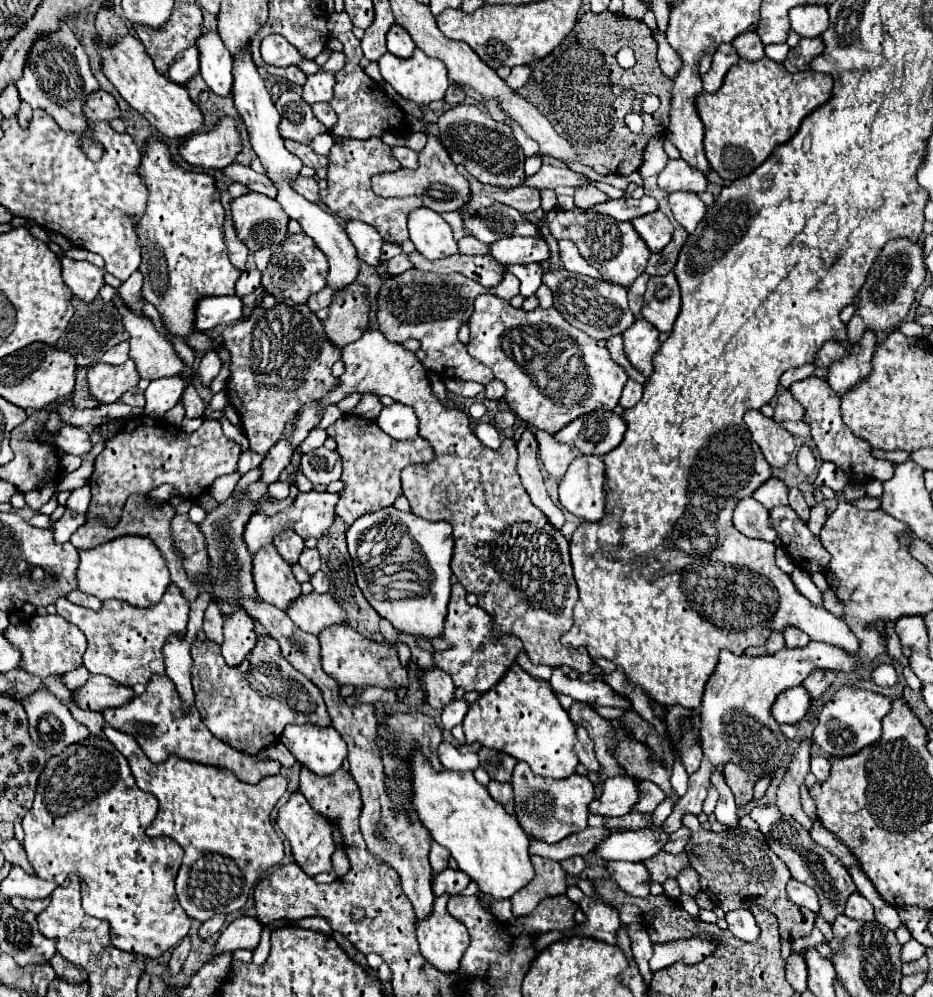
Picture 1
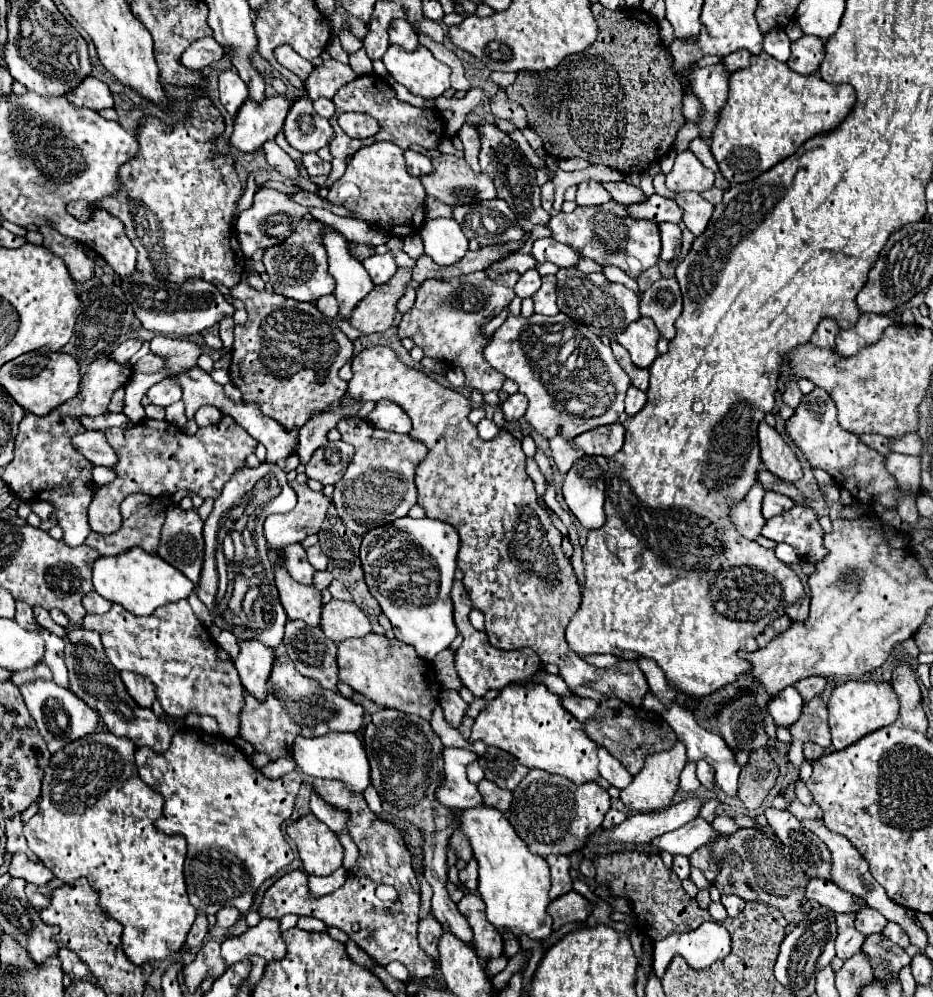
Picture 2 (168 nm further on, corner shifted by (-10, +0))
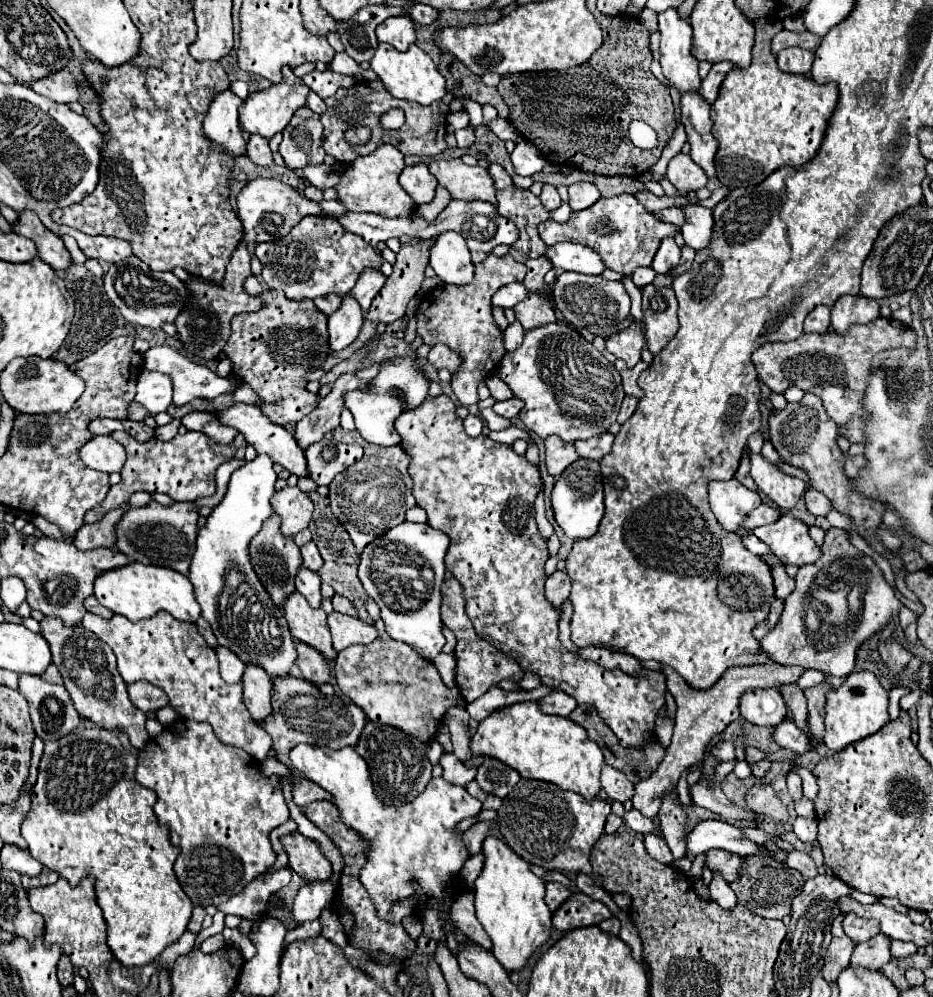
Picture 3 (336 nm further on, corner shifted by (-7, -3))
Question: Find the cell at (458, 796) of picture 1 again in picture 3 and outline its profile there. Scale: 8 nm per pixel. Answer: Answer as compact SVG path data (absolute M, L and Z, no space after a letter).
M489 837L483 843L485 865L475 881L475 909L485 933L491 937L493 957L507 973L521 971L531 955L551 935L551 911L545 907L545 881L529 871L529 863L511 851L503 839Z

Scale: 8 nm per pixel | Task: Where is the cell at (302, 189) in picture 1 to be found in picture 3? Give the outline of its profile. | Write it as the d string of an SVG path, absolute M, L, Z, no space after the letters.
M251 135L247 141L247 157L263 167L271 167L273 165L273 157L271 157L271 149L269 149L269 141L263 139L261 135Z

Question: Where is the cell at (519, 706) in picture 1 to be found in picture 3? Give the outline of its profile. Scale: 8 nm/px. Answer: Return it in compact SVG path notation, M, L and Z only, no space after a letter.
M535 701L503 707L483 719L471 739L471 751L473 755L495 757L501 763L507 763L511 769L519 771L521 777L555 783L561 789L575 791L587 801L595 799L601 791L601 749L589 739L583 727L571 723L567 717L551 717L541 713Z

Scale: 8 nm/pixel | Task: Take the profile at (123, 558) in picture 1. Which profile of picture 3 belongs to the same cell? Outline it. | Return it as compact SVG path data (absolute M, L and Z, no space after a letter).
M129 563L121 569L101 573L95 579L95 597L103 607L111 609L117 615L127 617L129 621L147 619L157 615L159 611L165 611L173 615L177 621L187 621L187 623L195 623L197 617L201 615L201 607L195 601L191 581L185 575L155 565Z

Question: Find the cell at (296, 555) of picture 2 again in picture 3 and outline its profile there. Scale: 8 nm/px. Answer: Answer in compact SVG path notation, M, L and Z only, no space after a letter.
M305 567L299 571L297 575L297 591L307 599L307 603L311 607L321 607L321 593L319 593L319 587L321 587L321 577L313 571L307 571Z

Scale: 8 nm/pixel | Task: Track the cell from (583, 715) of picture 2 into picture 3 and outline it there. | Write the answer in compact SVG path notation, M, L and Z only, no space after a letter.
M551 691L539 701L539 709L543 709L547 715L559 715L567 717L577 707L575 699L569 695L563 695L561 691Z

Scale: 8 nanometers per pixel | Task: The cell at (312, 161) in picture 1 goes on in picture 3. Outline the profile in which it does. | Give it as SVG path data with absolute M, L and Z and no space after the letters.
M307 165L303 169L303 173L309 179L309 183L315 185L317 189L321 189L321 191L329 189L329 187L335 187L339 183L339 175L331 167L327 167L327 165L315 165L315 167Z

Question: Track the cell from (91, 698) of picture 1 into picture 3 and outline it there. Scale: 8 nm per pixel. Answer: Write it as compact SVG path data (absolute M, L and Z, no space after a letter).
M137 681L129 685L129 697L133 705L141 711L157 711L165 705L169 705L169 697L165 695L163 689L147 683L147 681Z

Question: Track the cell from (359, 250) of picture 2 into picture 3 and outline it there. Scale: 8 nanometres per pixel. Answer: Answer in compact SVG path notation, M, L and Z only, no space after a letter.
M305 217L283 239L269 241L269 243L257 243L255 255L259 257L263 265L261 275L265 283L269 285L269 289L281 289L287 299L295 299L295 301L301 301L305 297L315 299L315 297L329 295L329 293L347 295L365 269L379 269L383 263L383 257L363 237L345 231L341 223L333 217Z

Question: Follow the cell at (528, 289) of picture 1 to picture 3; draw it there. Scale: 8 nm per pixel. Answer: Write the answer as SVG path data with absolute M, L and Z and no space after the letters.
M509 283L507 287L499 289L493 295L493 305L501 307L501 309L507 309L507 307L515 307L525 297L527 297L527 289L525 289L523 283Z

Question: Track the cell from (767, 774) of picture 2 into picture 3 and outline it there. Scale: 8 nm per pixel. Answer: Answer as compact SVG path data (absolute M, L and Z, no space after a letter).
M757 783L753 789L749 789L747 807L751 811L755 811L755 813L769 815L769 817L773 817L779 823L787 823L787 819L789 819L787 807L781 803L781 799L773 791L773 787L763 785L763 783Z

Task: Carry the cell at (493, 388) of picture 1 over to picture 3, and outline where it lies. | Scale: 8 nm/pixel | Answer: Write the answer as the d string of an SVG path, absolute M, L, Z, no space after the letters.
M497 369L487 377L485 385L489 387L491 397L495 397L497 401L501 401L501 399L511 399L511 397L513 397L513 391L511 391L509 385L499 377L499 371L497 371Z

